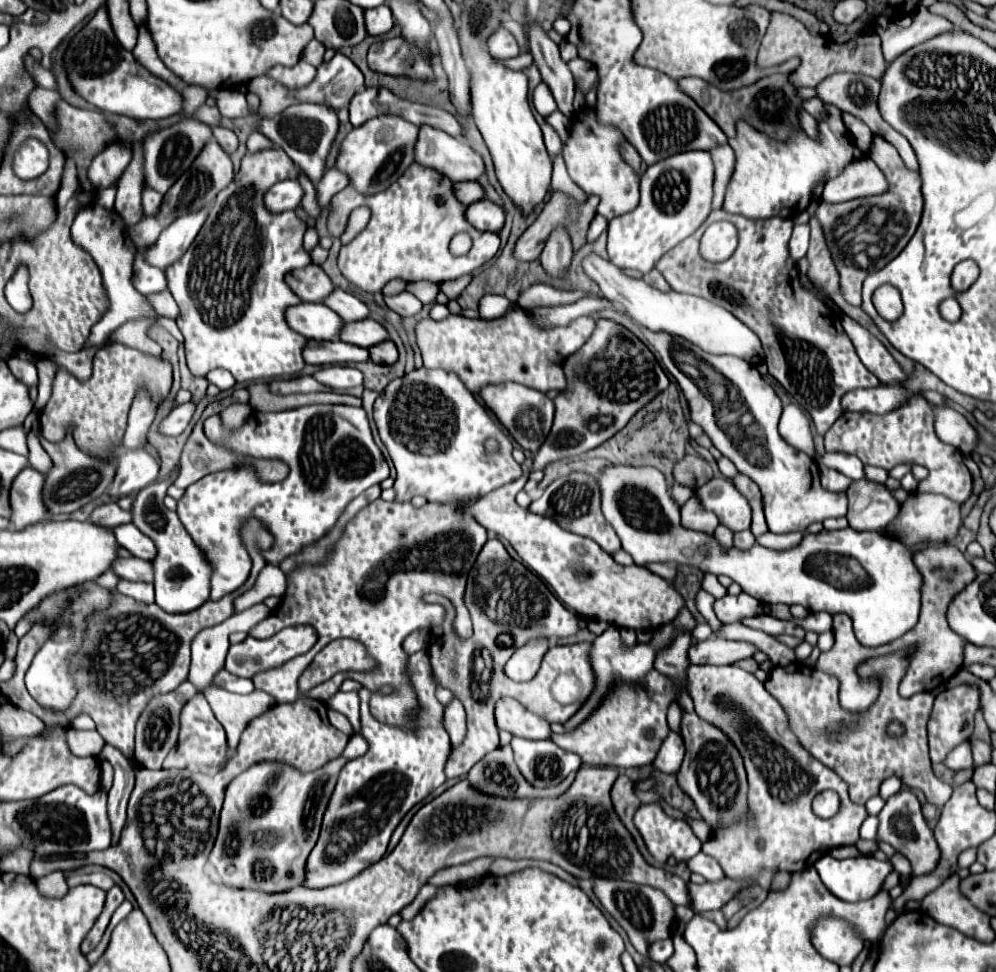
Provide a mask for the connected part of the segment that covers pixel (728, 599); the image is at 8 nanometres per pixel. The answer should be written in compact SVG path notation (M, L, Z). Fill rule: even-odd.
M746 593L726 595L722 599L716 599L714 611L722 623L734 623L734 621L740 621L742 617L752 617L752 615L764 613L758 599L752 599Z

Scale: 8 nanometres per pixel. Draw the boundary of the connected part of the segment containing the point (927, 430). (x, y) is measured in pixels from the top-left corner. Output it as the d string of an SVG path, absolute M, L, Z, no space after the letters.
M914 397L908 407L900 407L900 411L892 411L892 415L884 417L846 411L824 435L824 445L828 453L856 455L864 465L882 467L886 471L902 463L922 465L928 469L928 477L918 485L920 493L938 493L962 505L974 491L974 479L962 463L961 452L936 437L932 409L924 397Z

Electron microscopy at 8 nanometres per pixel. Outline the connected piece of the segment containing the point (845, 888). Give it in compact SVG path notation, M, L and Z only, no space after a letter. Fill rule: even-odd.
M824 855L816 861L816 869L830 893L838 899L857 902L870 899L882 889L886 875L892 871L892 863L878 861L872 855L854 859L834 859L832 855Z

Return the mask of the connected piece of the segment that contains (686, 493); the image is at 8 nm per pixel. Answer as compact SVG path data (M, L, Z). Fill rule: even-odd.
M674 483L674 487L672 487L672 497L674 497L676 503L680 503L680 505L684 505L684 501L688 501L692 493L694 493L692 489L688 489L688 487L680 485L680 483Z

